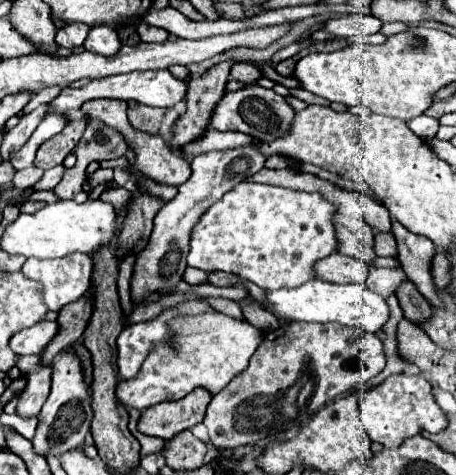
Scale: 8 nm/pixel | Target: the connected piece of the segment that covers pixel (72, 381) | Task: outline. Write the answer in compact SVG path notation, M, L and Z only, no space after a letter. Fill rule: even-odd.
M72 349L64 351L60 357L54 359L52 371L54 371L52 391L38 415L38 429L36 429L36 437L32 439L32 445L34 445L34 451L40 455L52 453L60 457L62 453L66 453L66 449L74 449L84 443L84 437L90 431L92 407L90 407L90 393L88 393L82 361Z

